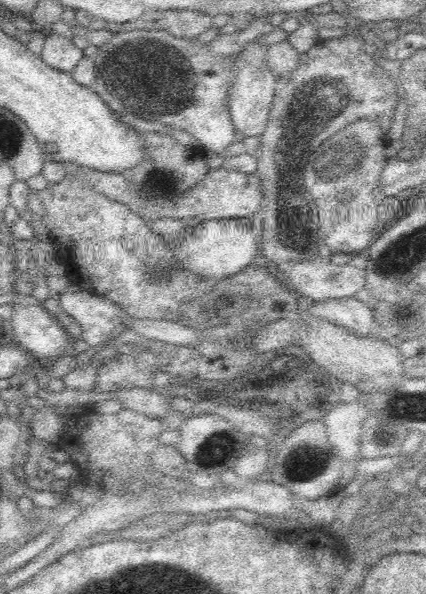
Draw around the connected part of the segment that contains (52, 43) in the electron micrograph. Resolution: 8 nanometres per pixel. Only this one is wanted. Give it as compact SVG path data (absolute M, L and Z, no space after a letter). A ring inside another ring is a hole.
M51 33L45 38L40 58L56 70L72 74L73 68L84 58L72 38Z

